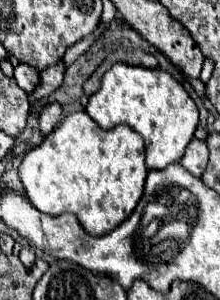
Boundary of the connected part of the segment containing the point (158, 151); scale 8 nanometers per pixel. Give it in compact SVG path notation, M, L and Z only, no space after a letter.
M125 63L113 65L101 79L99 91L89 97L85 111L101 129L111 129L119 123L133 127L145 139L149 169L165 169L169 163L179 161L197 129L197 105L181 83L163 69L145 69Z

